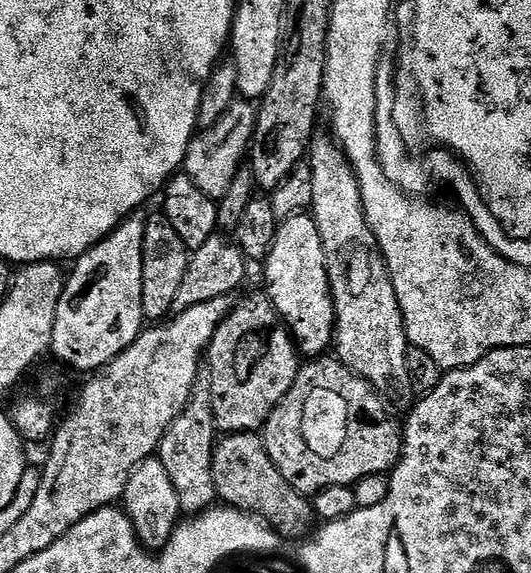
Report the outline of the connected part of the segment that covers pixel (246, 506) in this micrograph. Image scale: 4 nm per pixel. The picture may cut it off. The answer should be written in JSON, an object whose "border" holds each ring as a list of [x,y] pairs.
{"border":[[[259,432],[221,436],[212,456],[212,470],[217,498],[225,506],[240,509],[244,513],[259,514],[285,538],[294,536],[299,525],[308,525],[314,521],[313,502],[305,494],[292,488],[290,483],[286,483],[286,479],[282,479]]]}

